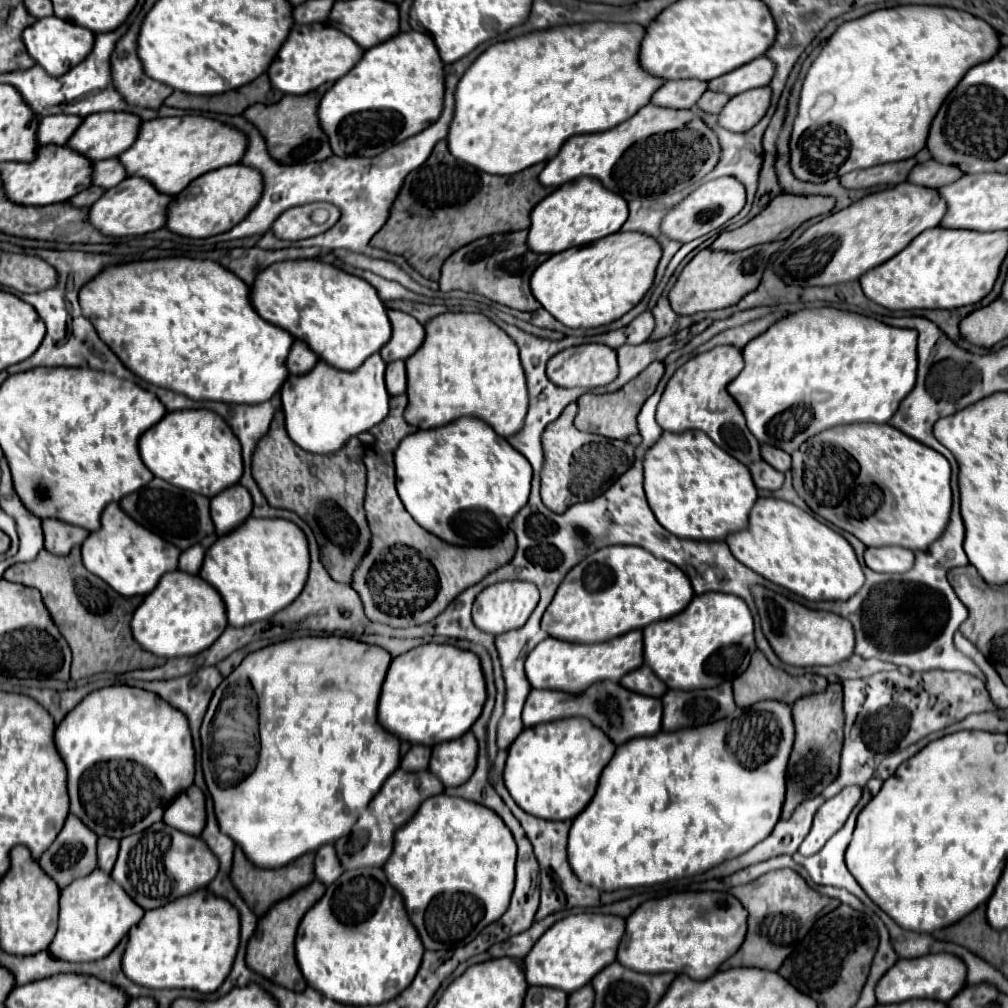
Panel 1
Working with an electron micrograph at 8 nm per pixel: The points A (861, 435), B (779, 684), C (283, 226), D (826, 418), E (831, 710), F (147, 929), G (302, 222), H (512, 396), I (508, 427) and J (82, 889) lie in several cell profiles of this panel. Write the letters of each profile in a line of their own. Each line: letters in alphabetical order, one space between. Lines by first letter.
A
B
C G
D
E
F
H I
J

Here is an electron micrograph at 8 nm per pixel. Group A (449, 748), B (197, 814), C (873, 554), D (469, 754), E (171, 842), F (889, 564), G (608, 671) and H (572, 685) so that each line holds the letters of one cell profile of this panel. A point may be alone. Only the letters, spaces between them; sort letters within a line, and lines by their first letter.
A D
B
C F
E
G H

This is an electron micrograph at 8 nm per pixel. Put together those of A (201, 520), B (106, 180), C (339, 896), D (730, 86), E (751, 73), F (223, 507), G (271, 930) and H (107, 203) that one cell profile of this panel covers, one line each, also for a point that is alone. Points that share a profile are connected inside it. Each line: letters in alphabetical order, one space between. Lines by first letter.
A
B
C
D E
F
G
H

